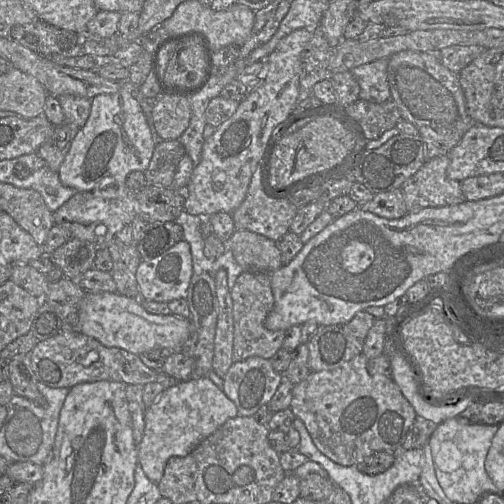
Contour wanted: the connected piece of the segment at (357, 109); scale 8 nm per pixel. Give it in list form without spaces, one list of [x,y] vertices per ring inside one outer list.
[[[392,98],[381,104],[358,99],[345,108],[360,123],[368,140],[378,139],[384,132],[394,128],[401,118]]]

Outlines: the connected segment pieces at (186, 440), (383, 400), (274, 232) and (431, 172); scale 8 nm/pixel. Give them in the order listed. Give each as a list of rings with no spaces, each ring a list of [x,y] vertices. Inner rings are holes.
[[[208,377],[180,381],[162,392],[146,410],[144,436],[138,446],[138,463],[146,476],[157,485],[171,457],[189,455],[227,420],[238,415],[235,403]]]
[[[361,353],[339,368],[311,372],[292,389],[290,409],[305,424],[317,449],[333,462],[342,466],[356,465],[374,452],[392,452],[405,441],[417,416],[413,406],[404,397],[392,377],[370,375],[368,359]]]
[[[261,164],[254,171],[246,197],[232,213],[236,229],[248,230],[278,242],[290,231],[298,209],[289,198],[270,197],[261,182]]]
[[[448,155],[428,159],[401,187],[408,212],[465,201],[460,182],[447,177]]]

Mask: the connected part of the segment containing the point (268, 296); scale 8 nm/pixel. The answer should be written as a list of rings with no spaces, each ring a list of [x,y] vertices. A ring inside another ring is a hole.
[[[244,271],[231,289],[234,316],[234,362],[250,357],[271,359],[282,348],[286,331],[272,331],[265,327],[264,321],[274,307],[274,295],[270,283],[271,273]]]

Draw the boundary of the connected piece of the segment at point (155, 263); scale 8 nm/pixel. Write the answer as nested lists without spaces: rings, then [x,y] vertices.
[[[183,239],[166,253],[141,261],[136,272],[140,300],[169,303],[186,299],[192,276],[191,248]]]

